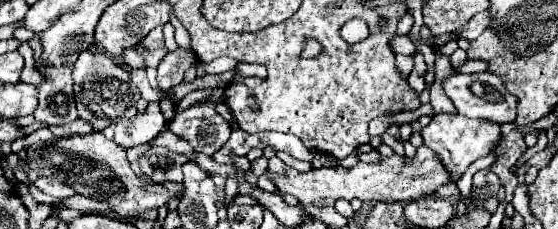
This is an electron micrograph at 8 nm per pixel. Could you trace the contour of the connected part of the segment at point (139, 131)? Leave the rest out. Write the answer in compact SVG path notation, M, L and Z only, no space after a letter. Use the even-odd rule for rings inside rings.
M149 102L147 110L137 114L131 122L119 122L115 126L115 142L125 150L151 142L167 124L167 118L161 114L159 102Z

